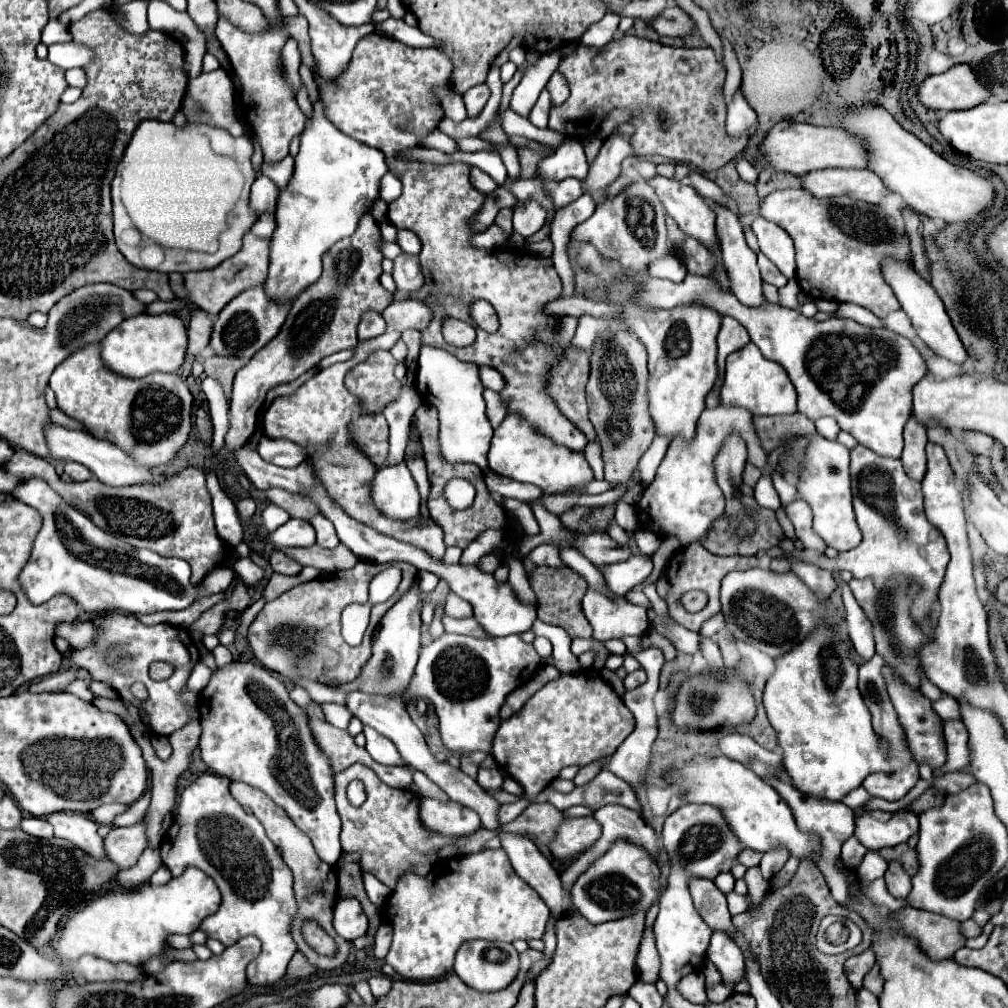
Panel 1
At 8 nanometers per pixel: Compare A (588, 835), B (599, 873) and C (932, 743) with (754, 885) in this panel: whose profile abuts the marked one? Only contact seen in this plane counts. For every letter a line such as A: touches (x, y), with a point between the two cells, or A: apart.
A: apart
B: apart
C: apart

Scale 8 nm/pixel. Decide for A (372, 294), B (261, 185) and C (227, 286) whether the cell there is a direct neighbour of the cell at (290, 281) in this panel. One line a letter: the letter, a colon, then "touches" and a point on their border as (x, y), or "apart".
A: touches (327, 250)
B: touches (276, 200)
C: touches (269, 261)

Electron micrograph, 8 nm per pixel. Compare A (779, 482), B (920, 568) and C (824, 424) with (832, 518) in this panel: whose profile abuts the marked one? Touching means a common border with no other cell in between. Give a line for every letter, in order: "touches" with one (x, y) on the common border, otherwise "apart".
A: touches (796, 489)
B: touches (852, 507)
C: touches (824, 436)

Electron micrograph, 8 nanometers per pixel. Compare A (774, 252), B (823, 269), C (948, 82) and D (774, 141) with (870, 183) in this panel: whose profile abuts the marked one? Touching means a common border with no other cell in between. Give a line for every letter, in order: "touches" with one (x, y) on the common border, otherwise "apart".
A: apart
B: touches (839, 195)
C: apart
D: touches (833, 167)

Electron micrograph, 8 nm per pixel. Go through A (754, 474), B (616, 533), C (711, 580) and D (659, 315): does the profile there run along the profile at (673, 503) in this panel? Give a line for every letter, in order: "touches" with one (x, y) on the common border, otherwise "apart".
A: touches (754, 466)
B: apart
C: touches (691, 543)
D: touches (694, 429)

